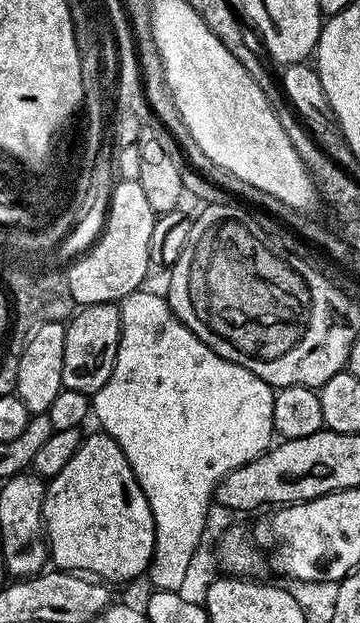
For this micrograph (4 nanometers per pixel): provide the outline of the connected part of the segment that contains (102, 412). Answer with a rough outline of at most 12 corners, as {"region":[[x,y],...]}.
{"region":[[148,288],[91,395],[183,591],[216,485],[274,442],[274,390]]}

